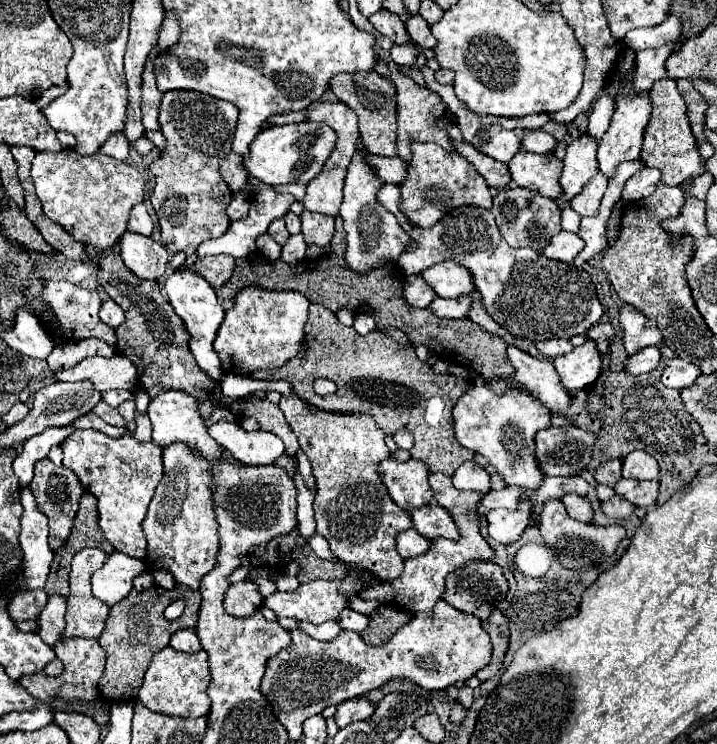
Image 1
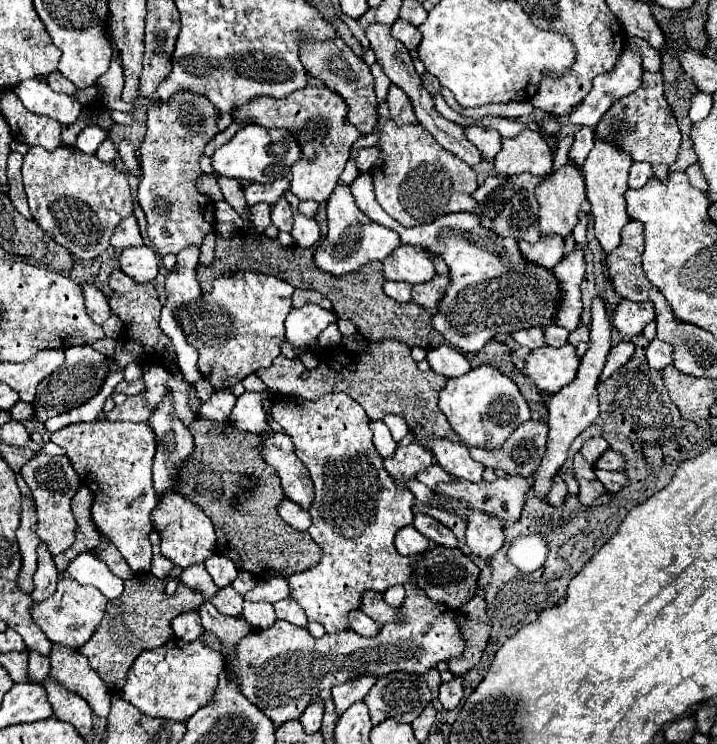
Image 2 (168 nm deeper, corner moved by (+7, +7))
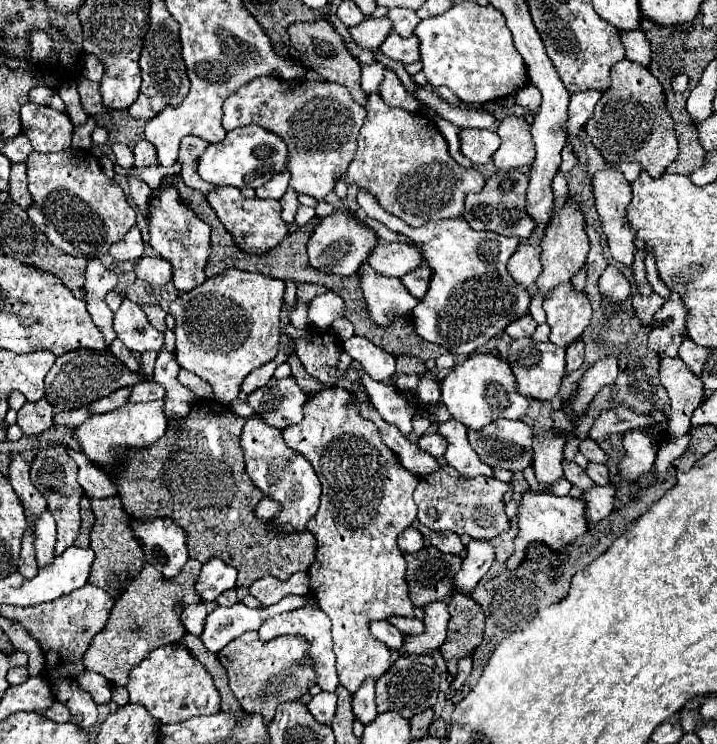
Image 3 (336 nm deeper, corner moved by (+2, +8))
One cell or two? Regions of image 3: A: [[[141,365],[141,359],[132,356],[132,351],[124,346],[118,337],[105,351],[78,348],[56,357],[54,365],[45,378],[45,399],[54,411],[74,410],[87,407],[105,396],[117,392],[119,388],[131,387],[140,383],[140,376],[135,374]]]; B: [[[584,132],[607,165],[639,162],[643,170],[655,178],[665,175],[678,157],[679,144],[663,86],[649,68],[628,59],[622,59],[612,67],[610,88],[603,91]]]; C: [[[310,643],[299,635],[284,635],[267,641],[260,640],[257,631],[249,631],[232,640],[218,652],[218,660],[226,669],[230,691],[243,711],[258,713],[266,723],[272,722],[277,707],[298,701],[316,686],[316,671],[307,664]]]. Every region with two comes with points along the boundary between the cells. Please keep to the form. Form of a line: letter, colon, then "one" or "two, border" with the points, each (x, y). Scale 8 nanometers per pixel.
A: two, border (108, 347), (121, 361), (134, 372)
B: one
C: one

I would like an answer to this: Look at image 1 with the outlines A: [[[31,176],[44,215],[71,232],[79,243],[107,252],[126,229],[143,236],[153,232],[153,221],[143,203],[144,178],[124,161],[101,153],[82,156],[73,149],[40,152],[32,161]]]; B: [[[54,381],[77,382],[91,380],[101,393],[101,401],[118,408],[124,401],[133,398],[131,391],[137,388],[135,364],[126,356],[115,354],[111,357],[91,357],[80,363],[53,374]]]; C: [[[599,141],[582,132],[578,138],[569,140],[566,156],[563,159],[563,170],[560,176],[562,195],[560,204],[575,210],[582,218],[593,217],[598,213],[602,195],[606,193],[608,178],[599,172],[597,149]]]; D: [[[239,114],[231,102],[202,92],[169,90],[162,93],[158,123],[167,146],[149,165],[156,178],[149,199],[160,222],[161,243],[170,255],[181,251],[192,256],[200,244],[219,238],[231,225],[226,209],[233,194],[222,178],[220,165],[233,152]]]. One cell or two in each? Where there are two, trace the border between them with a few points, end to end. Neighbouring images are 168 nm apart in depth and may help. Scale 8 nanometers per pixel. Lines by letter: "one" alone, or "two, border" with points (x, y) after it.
A: two, border (142, 202), (140, 201), (130, 210), (127, 228)
B: two, border (130, 391), (115, 388), (101, 393)
C: two, border (598, 170), (583, 186), (582, 191), (566, 204)
D: one

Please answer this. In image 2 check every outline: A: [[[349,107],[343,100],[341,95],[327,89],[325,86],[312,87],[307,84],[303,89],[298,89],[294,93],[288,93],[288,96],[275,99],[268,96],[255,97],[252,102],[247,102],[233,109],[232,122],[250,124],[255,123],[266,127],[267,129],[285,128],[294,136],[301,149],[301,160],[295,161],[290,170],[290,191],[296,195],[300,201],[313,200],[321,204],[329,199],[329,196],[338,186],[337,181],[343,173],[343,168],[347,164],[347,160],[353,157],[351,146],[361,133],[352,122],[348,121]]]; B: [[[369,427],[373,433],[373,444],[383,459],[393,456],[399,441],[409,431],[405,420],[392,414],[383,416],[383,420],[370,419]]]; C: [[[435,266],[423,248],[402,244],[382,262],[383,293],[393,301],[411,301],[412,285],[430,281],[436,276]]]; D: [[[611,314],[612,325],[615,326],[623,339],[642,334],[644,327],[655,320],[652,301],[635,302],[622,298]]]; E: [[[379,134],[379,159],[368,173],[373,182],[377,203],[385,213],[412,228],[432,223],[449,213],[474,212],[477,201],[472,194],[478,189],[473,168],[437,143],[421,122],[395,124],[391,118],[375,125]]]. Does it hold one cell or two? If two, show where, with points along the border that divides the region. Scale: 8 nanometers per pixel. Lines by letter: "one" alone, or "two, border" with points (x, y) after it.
A: one
B: two, border (383, 420), (382, 422), (397, 444)
C: two, border (384, 280), (406, 281), (411, 285)
D: one
E: one

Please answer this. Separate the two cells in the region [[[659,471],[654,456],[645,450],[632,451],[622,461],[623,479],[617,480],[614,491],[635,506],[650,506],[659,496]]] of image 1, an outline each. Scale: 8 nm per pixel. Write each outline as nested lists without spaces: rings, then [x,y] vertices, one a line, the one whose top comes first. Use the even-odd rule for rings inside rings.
[[[645,450],[632,451],[622,461],[622,476],[635,480],[659,480],[660,466]]]
[[[623,478],[617,480],[614,491],[616,491],[617,496],[628,500],[629,503],[639,507],[646,507],[656,502],[656,498],[658,498],[660,492],[660,482],[659,480],[635,480]]]

